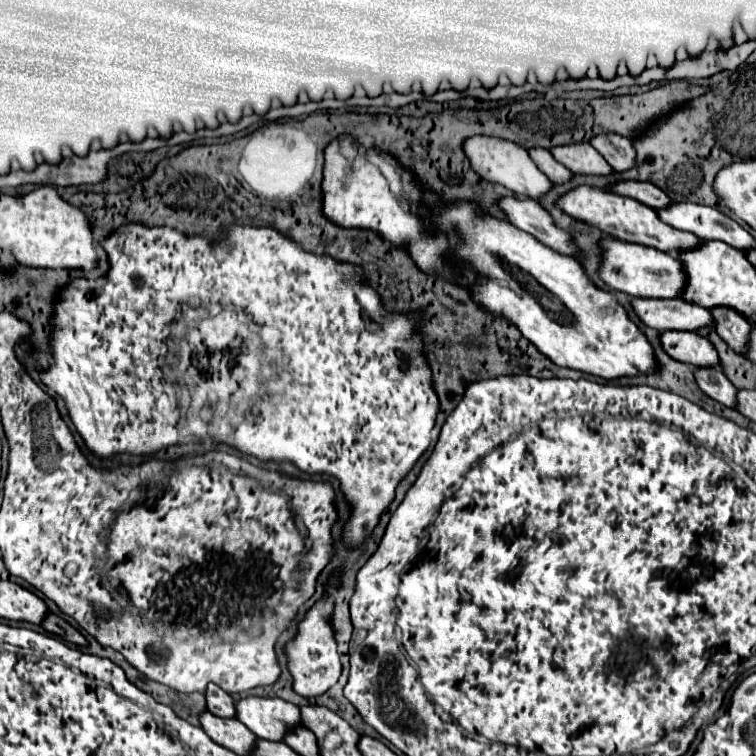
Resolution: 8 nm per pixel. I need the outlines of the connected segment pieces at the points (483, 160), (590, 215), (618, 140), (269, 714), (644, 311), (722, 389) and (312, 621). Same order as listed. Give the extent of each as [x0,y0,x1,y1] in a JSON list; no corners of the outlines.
[[463,135,553,201],[559,185,703,253],[591,135,635,173],[235,697,301,741],[633,297,715,331],[695,369,737,409],[287,595,341,699]]

